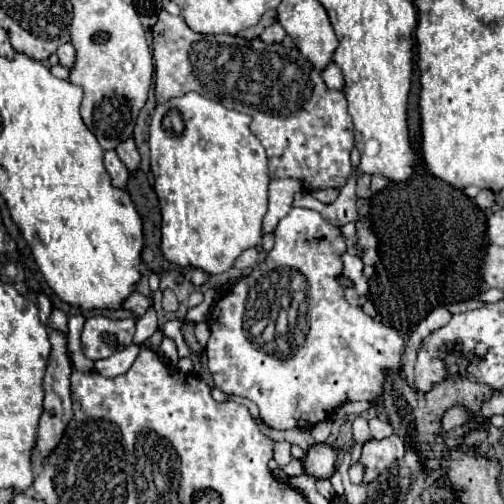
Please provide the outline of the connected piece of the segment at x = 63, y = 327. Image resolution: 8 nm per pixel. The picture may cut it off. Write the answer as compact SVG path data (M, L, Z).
M52 309L50 317L48 317L48 327L66 335L66 333L68 333L68 317L66 317L62 311Z

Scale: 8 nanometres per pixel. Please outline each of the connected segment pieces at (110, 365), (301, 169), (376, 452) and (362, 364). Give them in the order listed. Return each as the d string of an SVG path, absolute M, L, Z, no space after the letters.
M130 345L130 347L126 347L124 351L108 357L108 359L96 361L96 363L94 363L94 369L96 369L100 375L104 375L104 377L122 375L122 373L126 373L126 371L130 369L130 365L134 363L138 351L140 351L138 345Z
M162 9L154 25L152 51L152 57L156 61L156 103L164 103L172 97L196 91L212 101L222 103L228 109L236 109L252 117L252 131L268 153L268 167L272 179L300 179L304 191L340 189L346 185L352 173L350 151L354 147L354 127L348 113L348 103L344 103L344 95L340 95L340 91L332 91L326 87L320 71L298 49L266 45L260 39L248 41L238 35L200 35L194 33L182 17L174 17Z
M390 435L382 441L376 441L376 439L366 441L360 457L360 463L364 467L362 483L372 483L390 465L398 463L404 457L404 451L406 451L404 443L396 435Z
M293 208L276 227L276 245L274 249L266 255L264 263L260 267L256 267L248 277L240 279L232 291L222 297L216 305L214 311L210 313L208 325L210 325L210 339L206 345L206 355L208 355L208 369L214 377L214 385L220 387L224 393L234 393L234 395L242 395L252 399L258 405L260 411L260 419L272 427L272 429L294 429L294 427L302 427L302 429L312 429L312 425L324 421L330 417L330 413L346 403L346 401L366 401L366 399L376 399L376 395L380 395L386 373L384 369L400 369L402 365L402 349L404 349L404 339L400 337L400 333L394 327L386 327L382 323L372 321L372 317L368 317L360 307L350 307L350 303L344 299L344 287L340 283L336 283L336 277L342 275L342 261L340 261L340 253L346 251L346 241L340 237L340 227L330 225L320 213L306 208Z

